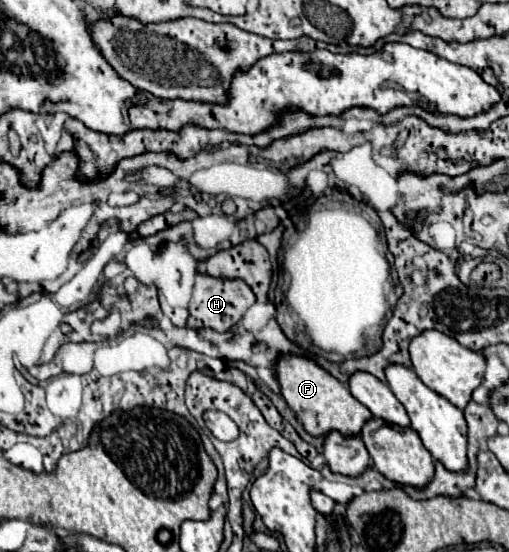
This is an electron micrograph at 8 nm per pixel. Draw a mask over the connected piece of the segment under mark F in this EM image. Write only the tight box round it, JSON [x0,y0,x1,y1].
[274,355,372,435]

